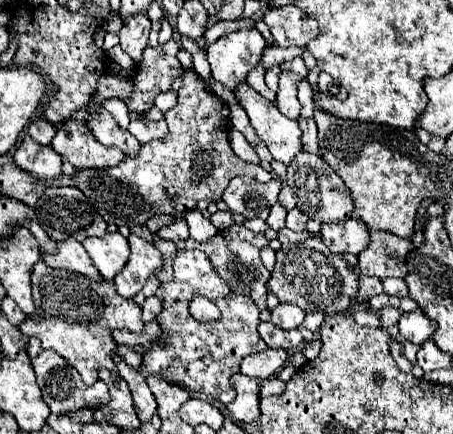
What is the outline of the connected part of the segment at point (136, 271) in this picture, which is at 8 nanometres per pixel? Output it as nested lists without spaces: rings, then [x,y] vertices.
[[[130,233],[128,243],[130,243],[128,263],[114,277],[118,293],[122,297],[126,297],[126,299],[134,297],[138,291],[142,291],[146,279],[154,271],[158,271],[160,265],[162,265],[162,255],[160,255],[160,251],[150,241]]]

